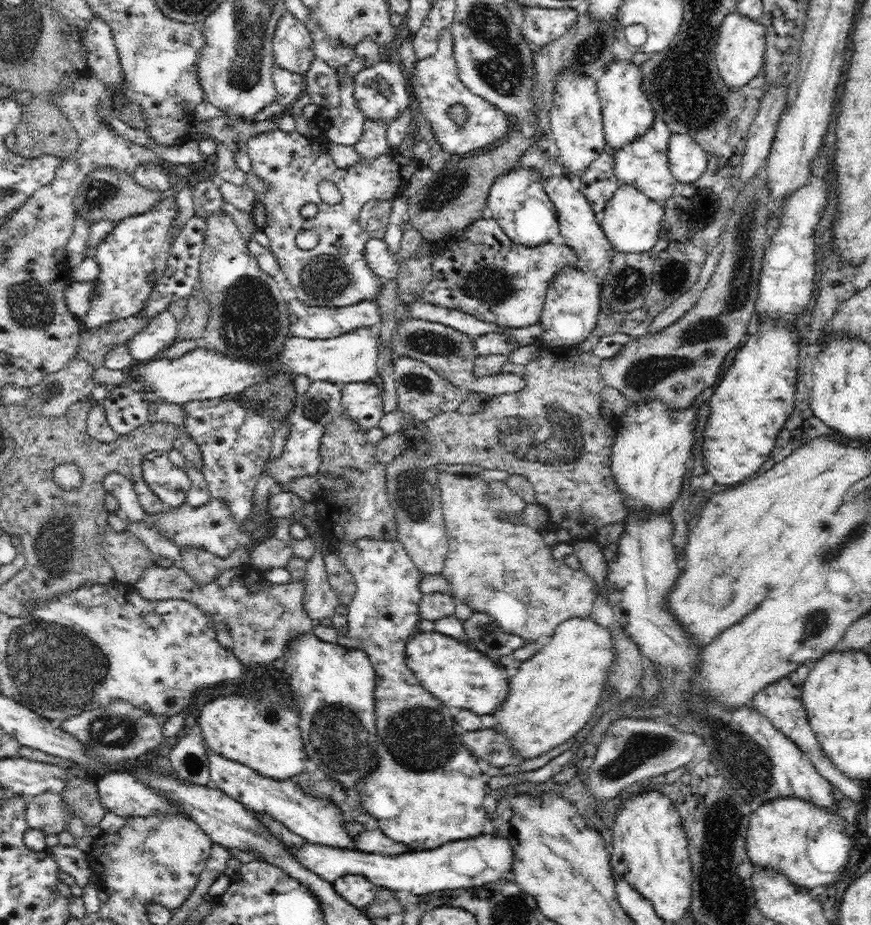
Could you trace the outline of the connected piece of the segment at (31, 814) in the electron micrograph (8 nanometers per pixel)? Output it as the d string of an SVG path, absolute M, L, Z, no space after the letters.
M46 791L28 799L25 812L28 827L39 828L46 835L58 835L66 831L68 811L63 795Z

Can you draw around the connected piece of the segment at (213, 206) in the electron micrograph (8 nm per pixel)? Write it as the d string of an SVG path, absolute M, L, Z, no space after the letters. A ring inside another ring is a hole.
M216 176L212 179L206 177L204 180L200 180L191 186L190 191L195 214L204 218L213 212L223 211L226 208L224 206L228 204L223 199Z

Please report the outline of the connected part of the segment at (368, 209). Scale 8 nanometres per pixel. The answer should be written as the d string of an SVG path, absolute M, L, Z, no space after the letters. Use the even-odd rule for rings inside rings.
M370 199L361 206L359 224L362 232L371 238L382 240L387 232L391 212L391 200Z

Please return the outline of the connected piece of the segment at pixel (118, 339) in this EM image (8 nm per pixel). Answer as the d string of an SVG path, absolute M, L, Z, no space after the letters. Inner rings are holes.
M134 315L119 321L81 331L79 355L95 369L104 366L106 356L116 345L126 343L138 334L152 318Z

